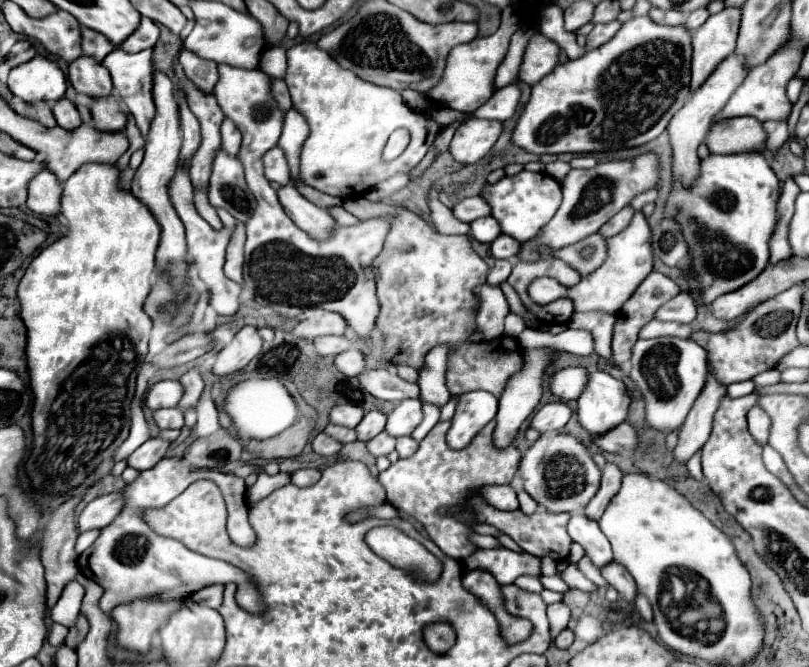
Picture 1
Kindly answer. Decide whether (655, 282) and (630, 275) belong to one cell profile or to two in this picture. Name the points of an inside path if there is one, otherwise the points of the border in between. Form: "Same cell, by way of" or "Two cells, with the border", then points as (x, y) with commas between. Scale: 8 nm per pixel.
Two cells, with the border (615, 314), (622, 309), (622, 305), (632, 296), (638, 285), (655, 269)

